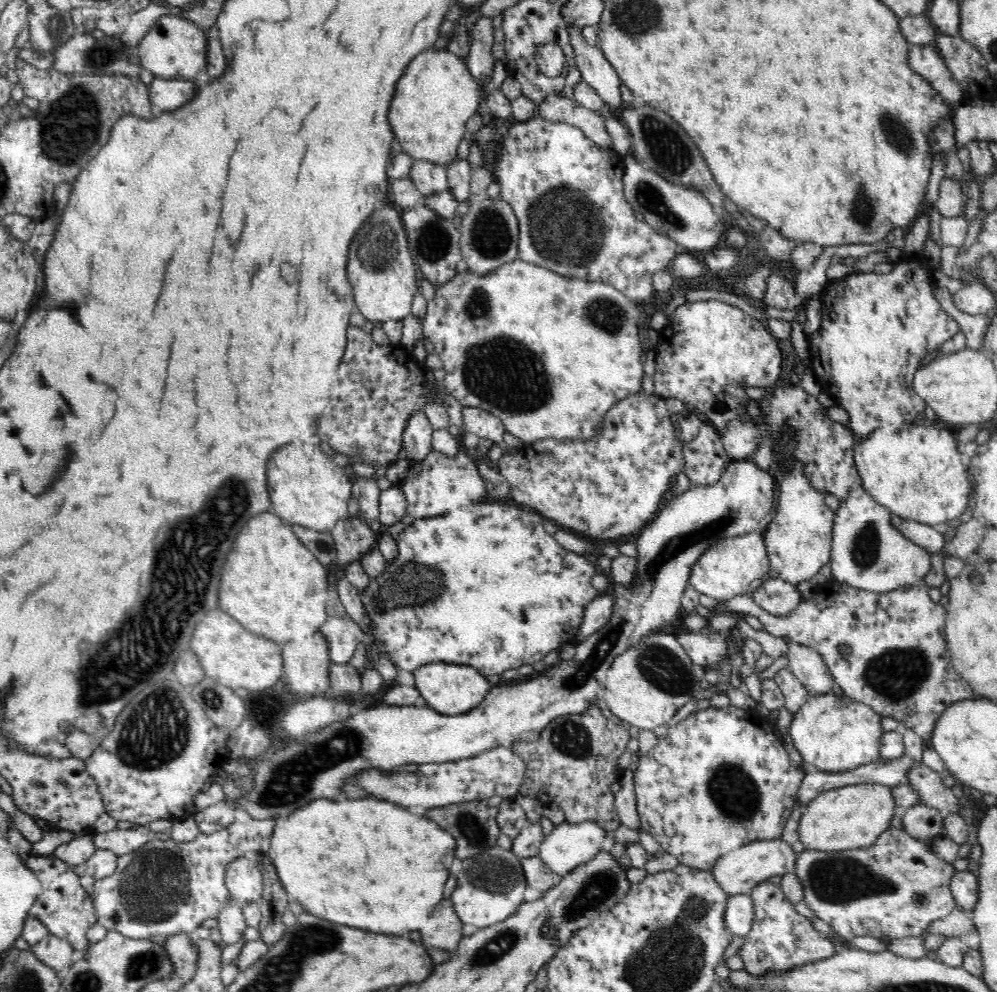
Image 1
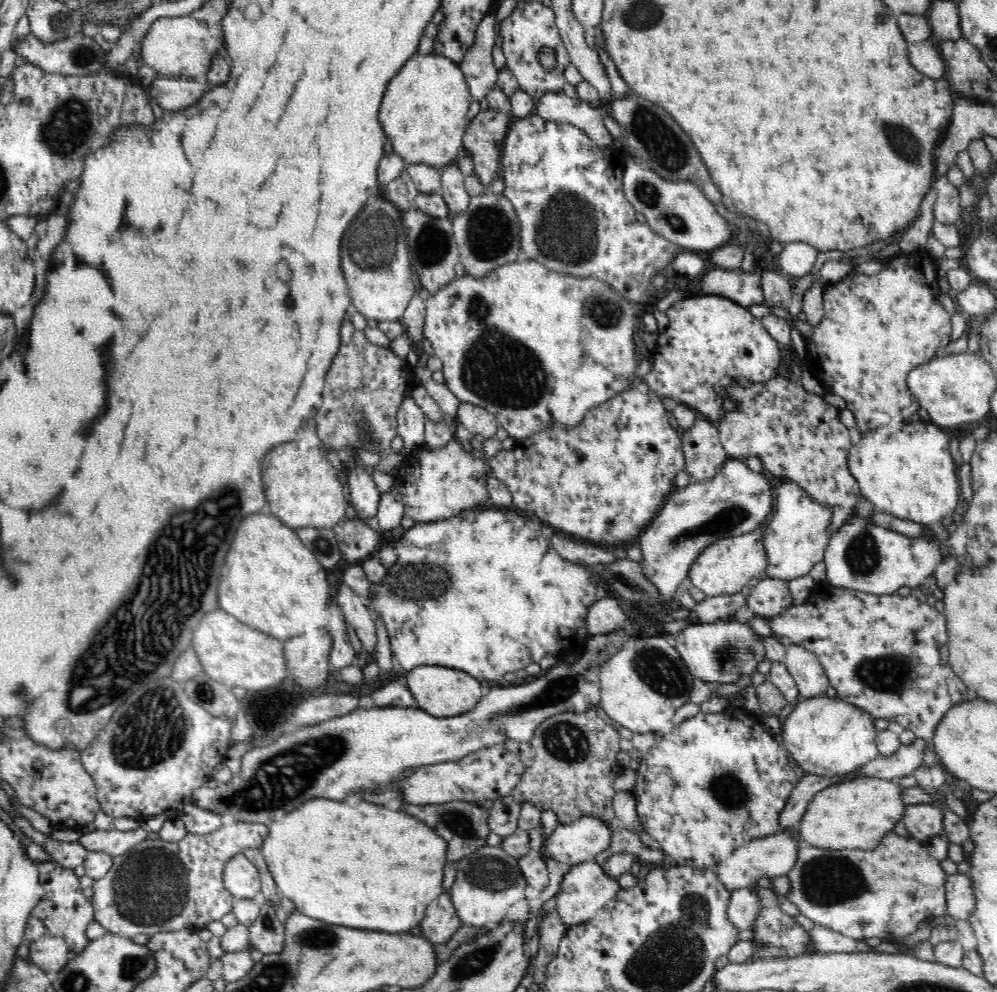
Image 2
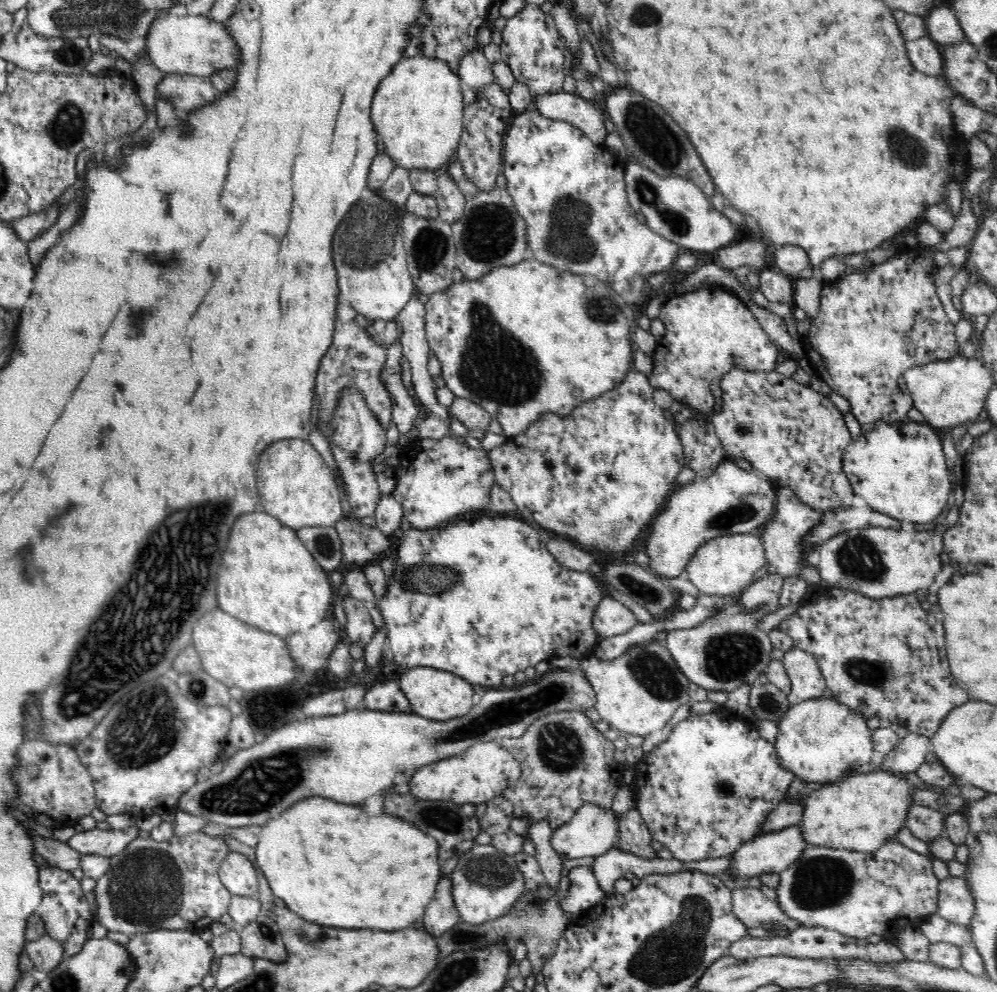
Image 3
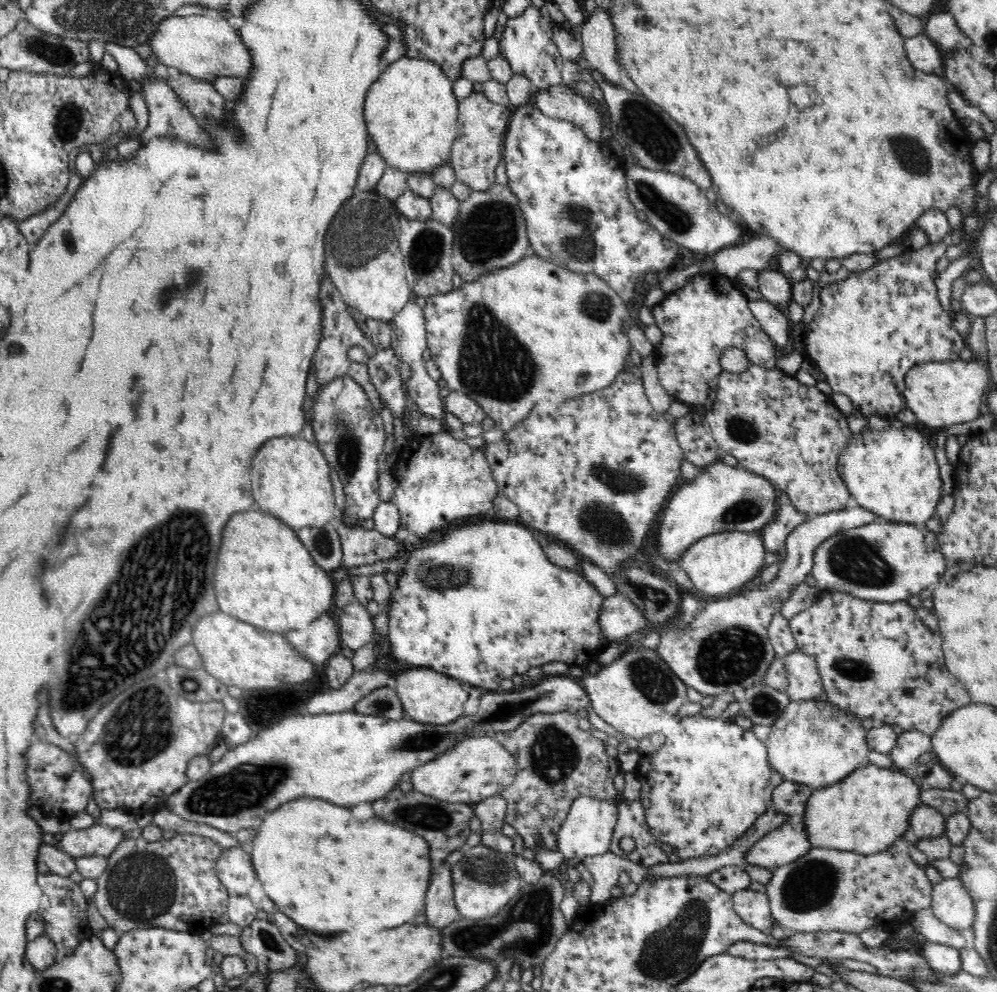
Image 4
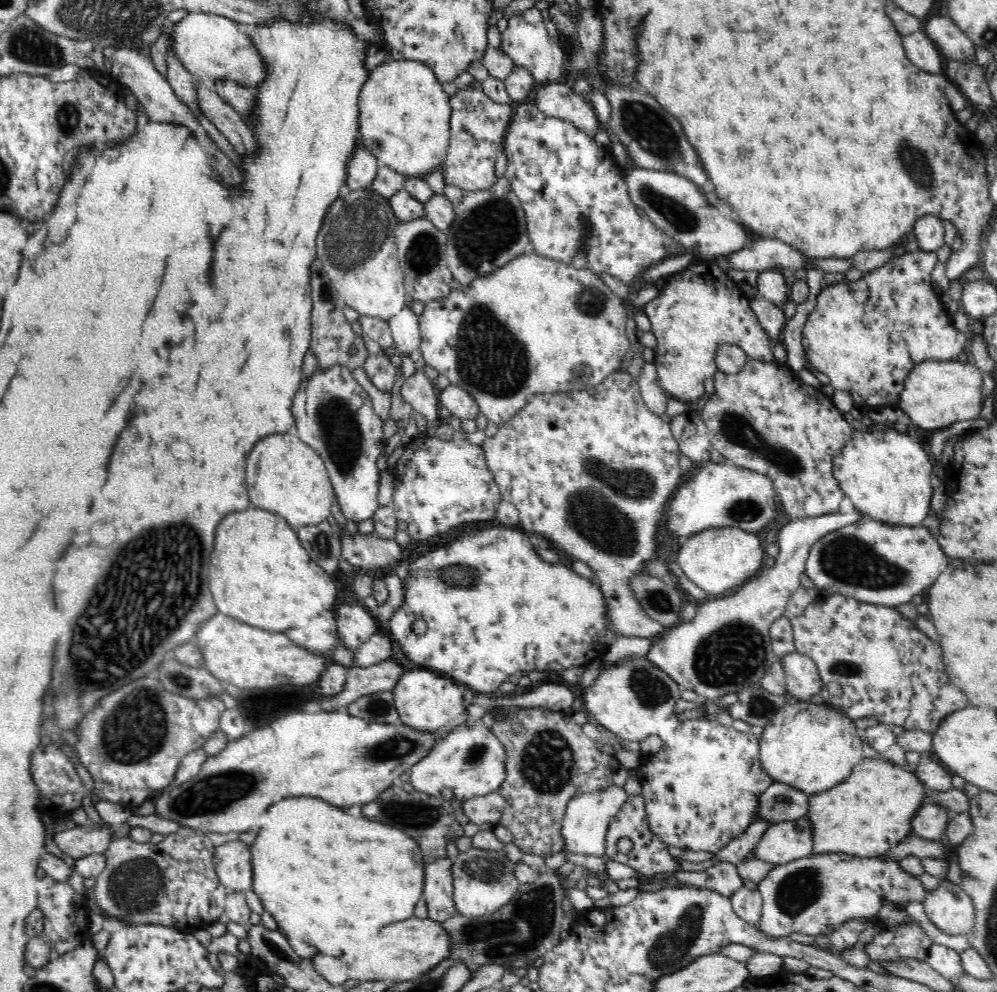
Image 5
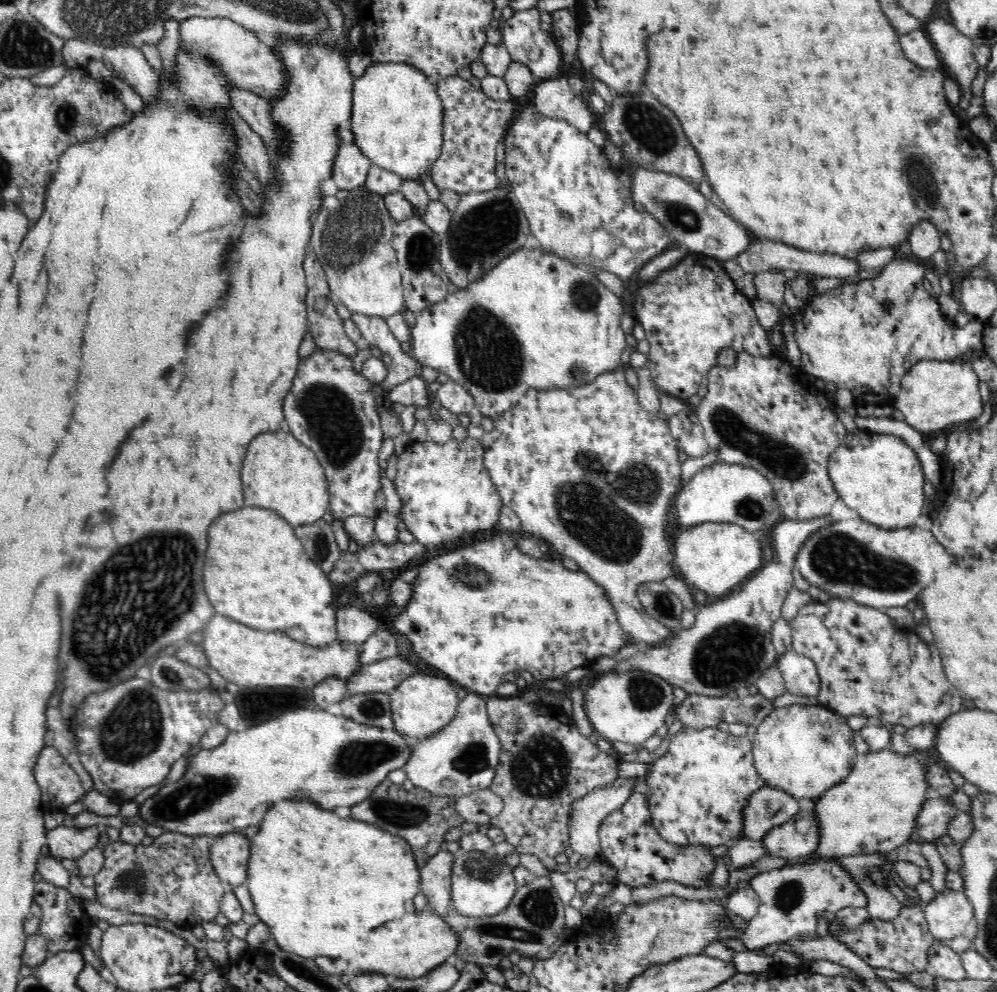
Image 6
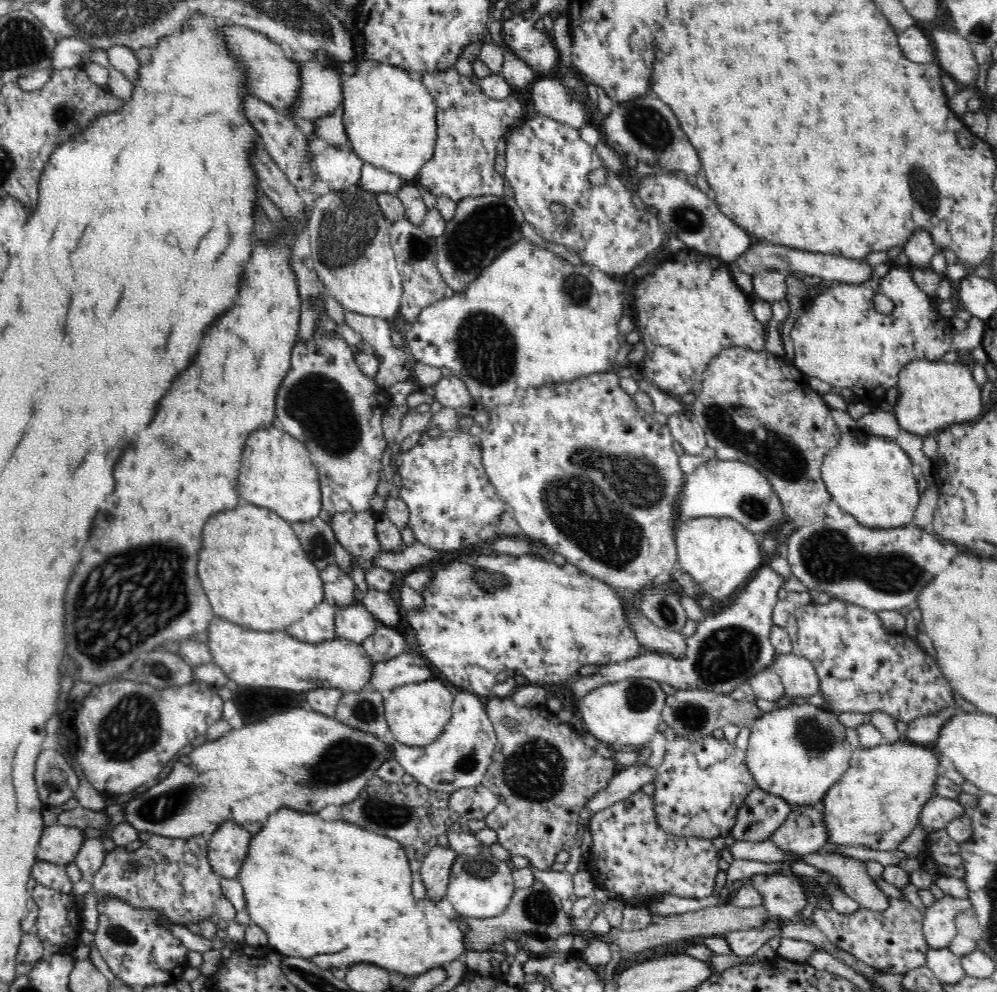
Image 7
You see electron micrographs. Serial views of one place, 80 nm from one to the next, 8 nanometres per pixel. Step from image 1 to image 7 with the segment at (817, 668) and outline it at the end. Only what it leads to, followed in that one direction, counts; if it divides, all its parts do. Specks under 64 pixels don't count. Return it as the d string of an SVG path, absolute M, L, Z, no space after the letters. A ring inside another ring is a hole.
M794 653L777 655L770 668L778 674L788 697L810 698L820 692L815 667L803 656Z

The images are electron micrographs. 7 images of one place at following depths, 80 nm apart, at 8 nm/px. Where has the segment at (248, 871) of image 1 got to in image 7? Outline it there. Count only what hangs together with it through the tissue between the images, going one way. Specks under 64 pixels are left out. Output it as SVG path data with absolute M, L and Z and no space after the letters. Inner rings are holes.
M232 821L218 826L218 830L207 842L207 857L216 874L230 880L239 878L251 836L242 825Z

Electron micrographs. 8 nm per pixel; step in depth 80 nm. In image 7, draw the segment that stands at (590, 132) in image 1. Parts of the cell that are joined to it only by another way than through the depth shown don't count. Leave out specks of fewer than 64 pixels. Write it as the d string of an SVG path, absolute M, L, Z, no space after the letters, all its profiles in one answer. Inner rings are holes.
M562 79L534 81L530 94L535 108L543 116L577 129L586 124L584 106L568 92L568 87Z

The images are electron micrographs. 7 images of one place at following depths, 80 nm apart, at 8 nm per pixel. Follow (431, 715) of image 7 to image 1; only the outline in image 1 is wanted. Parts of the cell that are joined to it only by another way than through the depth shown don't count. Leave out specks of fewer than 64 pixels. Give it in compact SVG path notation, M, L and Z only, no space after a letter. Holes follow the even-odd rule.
M434 663L422 666L414 673L415 688L427 706L439 714L456 716L477 708L489 694L490 682L476 668L458 664Z

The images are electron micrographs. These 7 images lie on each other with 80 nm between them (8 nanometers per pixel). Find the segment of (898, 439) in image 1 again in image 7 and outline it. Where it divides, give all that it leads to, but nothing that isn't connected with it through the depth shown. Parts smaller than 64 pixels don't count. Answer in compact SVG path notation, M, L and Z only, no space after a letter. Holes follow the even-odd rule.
M856 427L827 452L820 475L832 501L844 512L852 514L864 527L885 529L912 524L920 502L914 471L911 458L898 444Z

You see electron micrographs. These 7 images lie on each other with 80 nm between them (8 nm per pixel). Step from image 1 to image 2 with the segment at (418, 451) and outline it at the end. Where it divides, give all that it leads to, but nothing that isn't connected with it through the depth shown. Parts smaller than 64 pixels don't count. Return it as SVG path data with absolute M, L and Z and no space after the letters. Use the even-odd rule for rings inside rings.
M406 394L398 412L396 412L397 434L403 438L404 448L408 452L417 452L425 444L424 426L426 416L410 395Z

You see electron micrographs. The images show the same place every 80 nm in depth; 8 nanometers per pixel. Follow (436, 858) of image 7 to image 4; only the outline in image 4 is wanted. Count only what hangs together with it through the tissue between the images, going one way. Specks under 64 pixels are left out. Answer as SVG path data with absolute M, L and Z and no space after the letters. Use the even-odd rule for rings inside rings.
M442 862L432 870L432 882L426 896L426 920L430 926L442 929L461 917L453 899L451 865Z

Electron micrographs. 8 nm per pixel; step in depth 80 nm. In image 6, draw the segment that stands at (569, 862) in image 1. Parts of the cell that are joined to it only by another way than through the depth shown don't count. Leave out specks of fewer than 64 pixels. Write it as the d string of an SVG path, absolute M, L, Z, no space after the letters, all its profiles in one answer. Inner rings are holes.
M641 778L616 779L611 785L598 786L592 792L585 794L572 804L569 819L569 852L579 852L582 857L596 860L600 854L600 839L598 839L598 828L602 819L606 819L612 812L619 810L633 792L633 782Z

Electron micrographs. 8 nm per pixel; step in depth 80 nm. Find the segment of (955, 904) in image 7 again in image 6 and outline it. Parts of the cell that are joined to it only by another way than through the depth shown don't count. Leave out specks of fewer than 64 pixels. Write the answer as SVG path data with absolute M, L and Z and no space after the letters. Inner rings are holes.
M945 888L921 906L936 943L962 937L973 917L973 906L964 891Z

